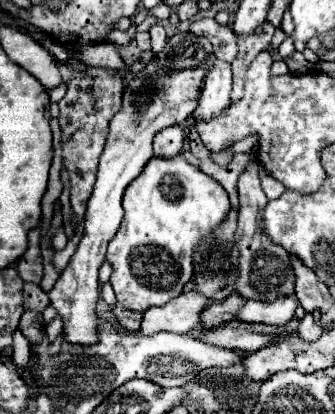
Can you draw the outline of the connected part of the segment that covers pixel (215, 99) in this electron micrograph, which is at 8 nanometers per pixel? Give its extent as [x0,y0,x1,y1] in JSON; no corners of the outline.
[192,60,232,120]

